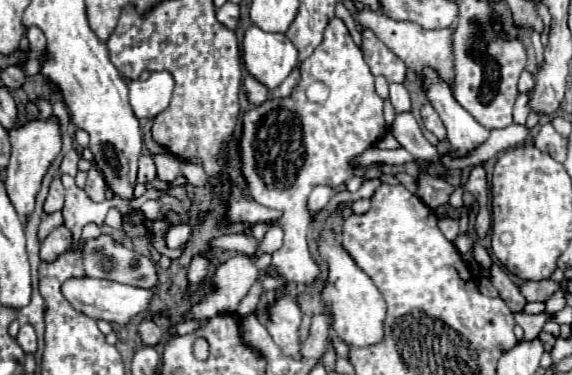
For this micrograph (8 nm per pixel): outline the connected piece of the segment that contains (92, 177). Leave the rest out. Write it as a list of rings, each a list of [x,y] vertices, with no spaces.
[[[95,166],[87,172],[85,194],[95,202],[103,202],[105,200],[105,182],[103,182],[103,178],[101,178],[101,174],[99,174],[99,170]]]

